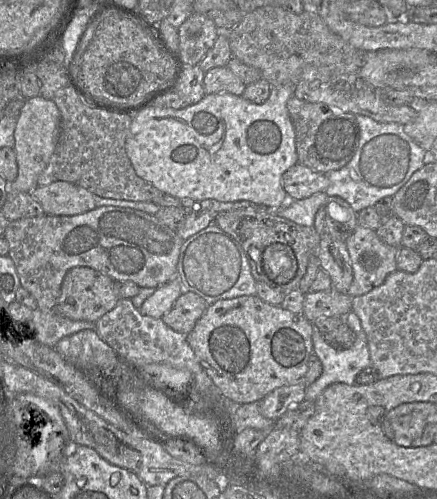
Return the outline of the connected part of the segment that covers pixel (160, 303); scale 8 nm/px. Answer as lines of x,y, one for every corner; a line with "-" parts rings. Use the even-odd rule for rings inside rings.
176,274
167,283
157,287
155,292
144,301
139,311
145,316
162,318
182,293
182,282

